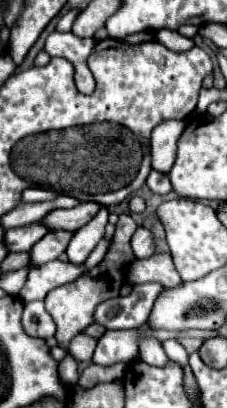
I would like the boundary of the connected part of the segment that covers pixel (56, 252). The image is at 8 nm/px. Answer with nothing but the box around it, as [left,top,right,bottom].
[30,231,72,267]

